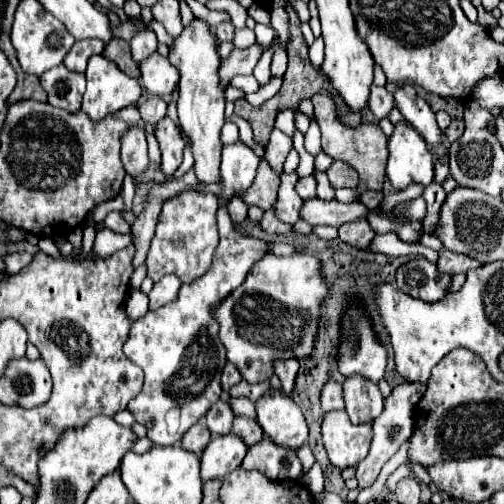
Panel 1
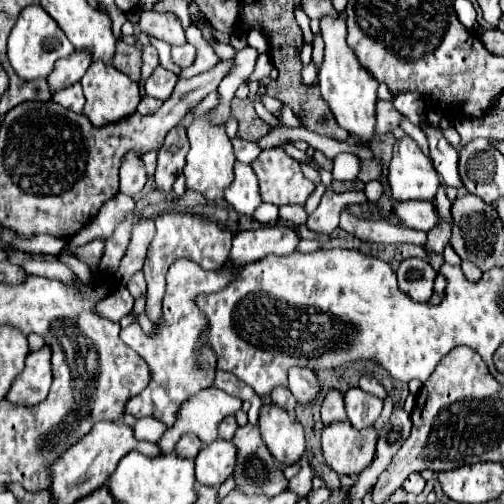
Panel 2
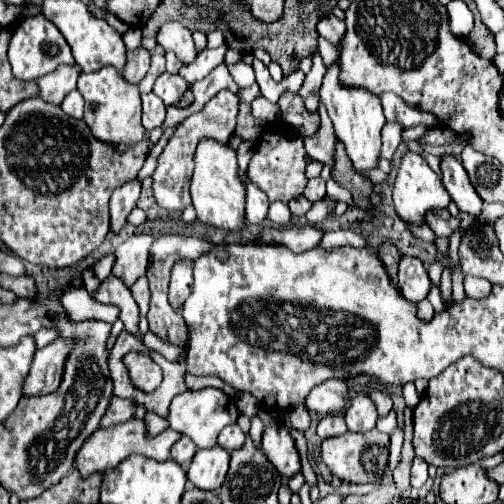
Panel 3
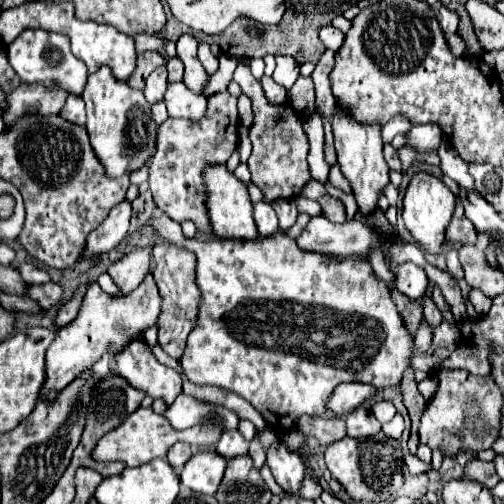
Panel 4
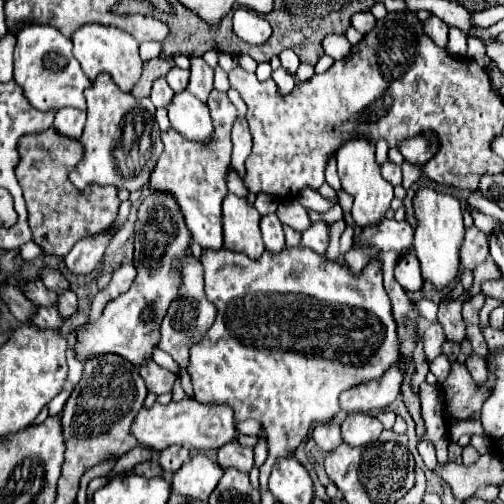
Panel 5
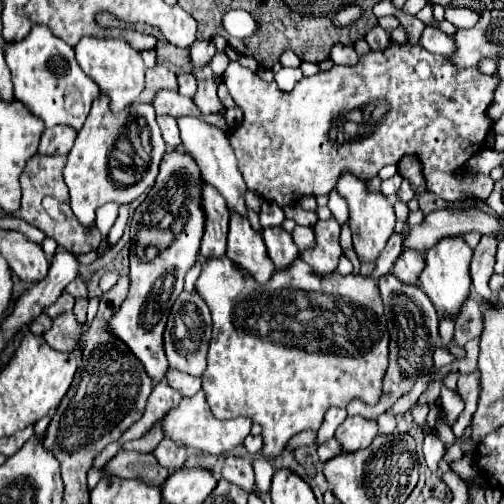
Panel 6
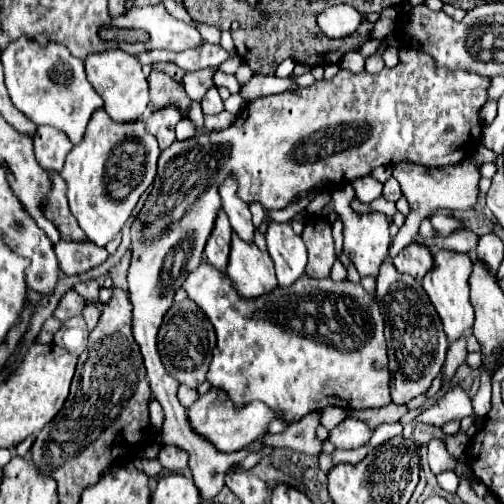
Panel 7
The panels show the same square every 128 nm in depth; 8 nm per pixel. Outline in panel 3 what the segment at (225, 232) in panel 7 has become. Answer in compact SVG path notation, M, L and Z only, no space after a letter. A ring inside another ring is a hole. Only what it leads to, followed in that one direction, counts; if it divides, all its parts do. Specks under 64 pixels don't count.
M220 90L198 114L192 114L188 116L174 132L174 136L168 140L166 148L162 150L160 158L158 158L158 166L152 174L154 178L154 184L152 184L152 190L154 190L154 198L156 202L170 210L170 212L182 212L186 204L190 204L190 194L188 194L188 180L192 176L192 168L194 168L194 150L196 150L196 144L200 138L208 136L208 138L214 138L218 142L228 142L230 134L234 132L234 126L236 126L236 116L238 116L238 96L232 94L230 90Z

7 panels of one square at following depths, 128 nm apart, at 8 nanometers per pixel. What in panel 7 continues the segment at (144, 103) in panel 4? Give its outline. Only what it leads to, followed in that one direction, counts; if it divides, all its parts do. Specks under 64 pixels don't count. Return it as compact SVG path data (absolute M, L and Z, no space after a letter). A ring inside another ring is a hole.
M98 108L92 114L84 140L68 154L60 176L68 184L72 214L96 246L106 246L116 234L120 234L138 198L154 182L158 156L158 140L146 132L144 120L116 124L106 116L104 108Z

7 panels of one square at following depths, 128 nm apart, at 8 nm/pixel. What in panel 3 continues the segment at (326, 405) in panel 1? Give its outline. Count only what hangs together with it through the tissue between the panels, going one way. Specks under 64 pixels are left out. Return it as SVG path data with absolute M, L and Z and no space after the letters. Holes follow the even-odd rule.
M328 414L318 422L318 436L320 438L328 438L328 436L340 436L344 434L348 428L344 424L344 416L340 414Z

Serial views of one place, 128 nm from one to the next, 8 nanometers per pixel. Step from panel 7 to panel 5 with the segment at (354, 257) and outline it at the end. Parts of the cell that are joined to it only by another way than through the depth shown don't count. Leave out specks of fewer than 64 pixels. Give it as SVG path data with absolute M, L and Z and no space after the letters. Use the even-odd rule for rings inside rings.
M352 138L352 140L344 142L336 152L338 176L342 182L342 188L354 198L352 218L358 226L378 224L384 218L384 212L390 208L390 200L394 198L394 188L380 174L380 166L376 162L374 152L376 152L374 142L370 142L366 138Z

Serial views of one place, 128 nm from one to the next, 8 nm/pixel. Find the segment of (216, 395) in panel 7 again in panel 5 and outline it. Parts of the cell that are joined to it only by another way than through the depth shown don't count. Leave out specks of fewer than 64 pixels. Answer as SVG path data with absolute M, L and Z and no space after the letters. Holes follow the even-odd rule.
M184 398L182 402L170 402L168 406L154 404L152 408L142 408L132 422L132 436L140 446L148 446L154 452L162 452L172 444L196 450L218 450L236 438L234 424L236 420L232 416L232 408L208 408L208 404L200 404L194 398Z

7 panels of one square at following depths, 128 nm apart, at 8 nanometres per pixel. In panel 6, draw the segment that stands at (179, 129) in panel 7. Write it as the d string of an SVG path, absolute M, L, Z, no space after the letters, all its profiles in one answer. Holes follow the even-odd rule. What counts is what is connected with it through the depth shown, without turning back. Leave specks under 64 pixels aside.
M158 116L158 126L162 130L164 142L170 148L178 148L180 146L180 132L176 128L176 118L172 118L172 116Z

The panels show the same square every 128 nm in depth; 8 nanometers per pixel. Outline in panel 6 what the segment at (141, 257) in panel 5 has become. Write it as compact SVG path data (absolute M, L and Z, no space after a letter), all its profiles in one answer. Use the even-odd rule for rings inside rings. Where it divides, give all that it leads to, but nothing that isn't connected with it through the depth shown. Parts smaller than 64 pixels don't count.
M184 148L168 150L156 184L146 200L134 210L130 222L129 279L130 292L118 312L108 320L108 330L122 340L144 364L154 382L166 378L168 360L164 356L164 326L172 304L184 288L184 274L196 262L204 234L204 212L200 208L200 170Z

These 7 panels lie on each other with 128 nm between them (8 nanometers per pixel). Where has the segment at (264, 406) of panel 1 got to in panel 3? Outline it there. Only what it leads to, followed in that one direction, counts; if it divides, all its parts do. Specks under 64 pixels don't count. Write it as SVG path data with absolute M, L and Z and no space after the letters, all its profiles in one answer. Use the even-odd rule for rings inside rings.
M270 422L262 434L262 452L276 466L276 470L290 478L300 470L300 456L286 426Z

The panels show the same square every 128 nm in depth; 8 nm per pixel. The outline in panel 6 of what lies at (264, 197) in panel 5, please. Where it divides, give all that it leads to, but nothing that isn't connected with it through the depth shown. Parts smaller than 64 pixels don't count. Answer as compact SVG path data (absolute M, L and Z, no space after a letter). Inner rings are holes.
M264 200L262 206L260 206L259 219L263 228L278 226L278 224L282 224L284 214L282 214L278 204L272 204L272 202Z

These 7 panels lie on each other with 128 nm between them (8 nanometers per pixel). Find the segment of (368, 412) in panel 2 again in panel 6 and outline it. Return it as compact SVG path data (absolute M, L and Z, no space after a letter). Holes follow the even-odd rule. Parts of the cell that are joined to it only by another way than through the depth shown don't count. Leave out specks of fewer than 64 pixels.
M348 416L336 430L336 440L346 452L356 452L368 448L378 434L376 420L366 420L362 416Z

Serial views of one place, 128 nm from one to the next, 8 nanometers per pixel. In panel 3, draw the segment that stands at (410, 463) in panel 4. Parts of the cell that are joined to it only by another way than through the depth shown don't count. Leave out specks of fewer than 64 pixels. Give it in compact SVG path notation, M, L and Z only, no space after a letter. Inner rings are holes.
M398 426L398 428L394 430L394 434L390 434L390 456L388 456L388 468L386 468L386 472L394 470L396 460L398 460L398 456L400 456L400 448L402 448L402 440L404 440L402 432L404 432L404 430Z

